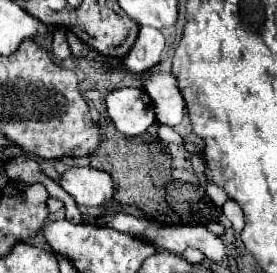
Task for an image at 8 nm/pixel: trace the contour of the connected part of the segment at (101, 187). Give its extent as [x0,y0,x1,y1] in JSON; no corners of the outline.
[61,167,113,207]

